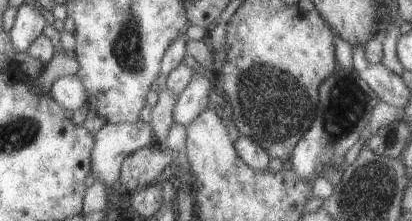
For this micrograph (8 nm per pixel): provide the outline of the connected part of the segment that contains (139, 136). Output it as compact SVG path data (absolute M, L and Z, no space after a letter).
M105 123L94 137L91 171L109 191L115 190L124 158L133 151L155 145L152 126L142 123Z

